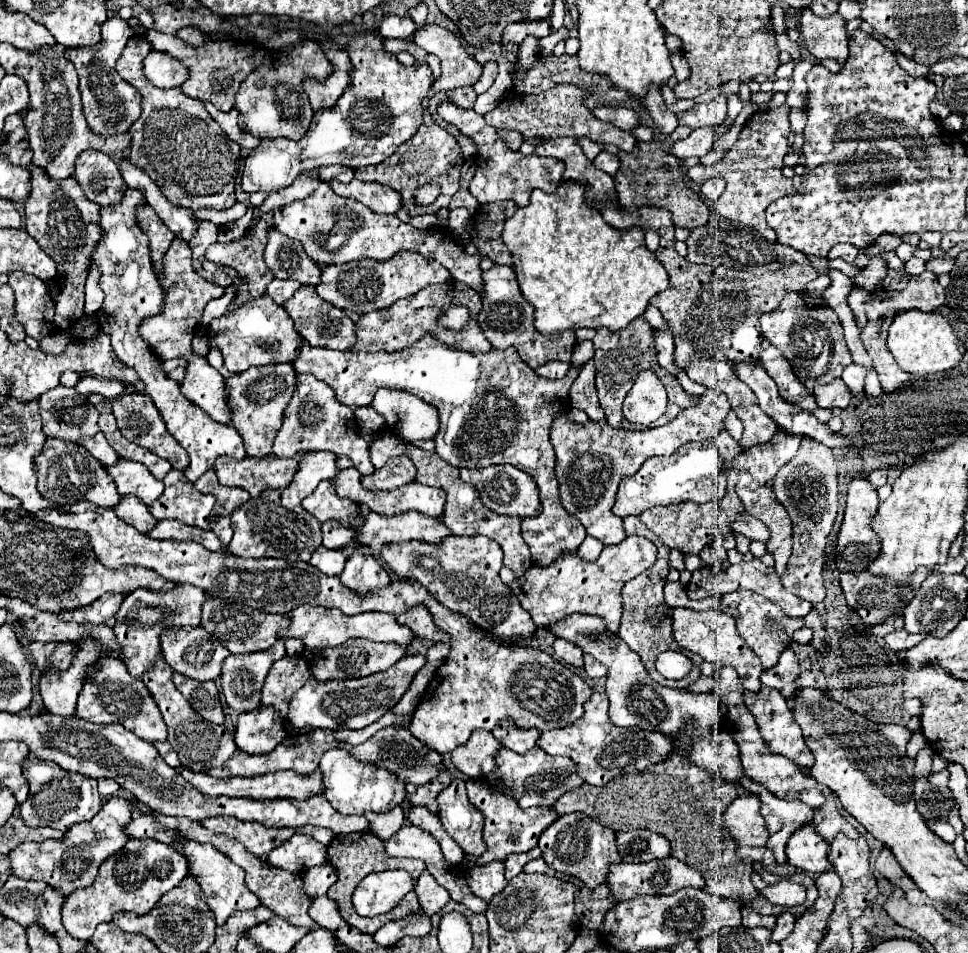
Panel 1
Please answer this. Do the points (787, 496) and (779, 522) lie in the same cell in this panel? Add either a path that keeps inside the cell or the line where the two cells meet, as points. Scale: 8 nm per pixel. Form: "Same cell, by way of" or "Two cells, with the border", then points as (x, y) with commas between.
Two cells, with the border (770, 484), (778, 502), (786, 507), (787, 515), (792, 521), (792, 553), (786, 564), (786, 571), (782, 574), (782, 577), (779, 577)

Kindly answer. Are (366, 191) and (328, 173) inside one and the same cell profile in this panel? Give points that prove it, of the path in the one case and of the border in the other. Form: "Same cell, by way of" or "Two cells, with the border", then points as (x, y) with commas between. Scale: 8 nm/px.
Two cells, with the border (328, 183), (332, 182), (332, 180), (337, 180), (337, 182), (344, 182), (345, 184), (348, 184), (348, 182), (351, 182), (355, 177)

